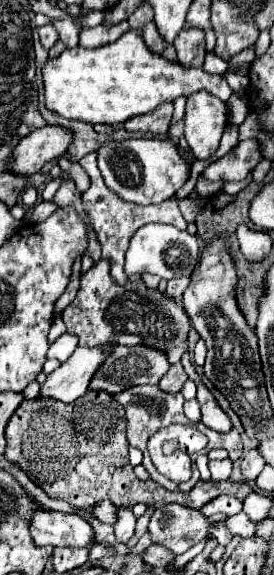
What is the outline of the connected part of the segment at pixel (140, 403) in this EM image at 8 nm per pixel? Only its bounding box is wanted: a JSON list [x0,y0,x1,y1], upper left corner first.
[115,385,200,491]

